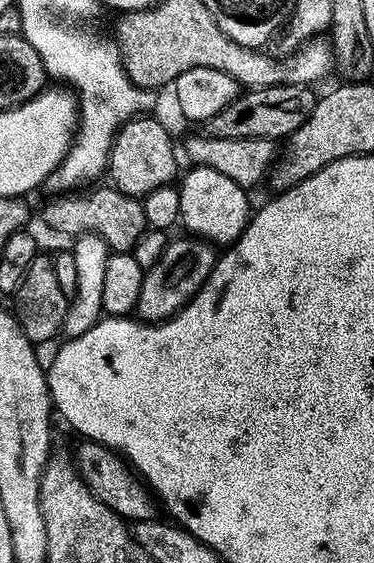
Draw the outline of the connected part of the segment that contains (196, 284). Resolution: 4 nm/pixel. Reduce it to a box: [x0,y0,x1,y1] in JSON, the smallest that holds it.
[136,235,216,323]

